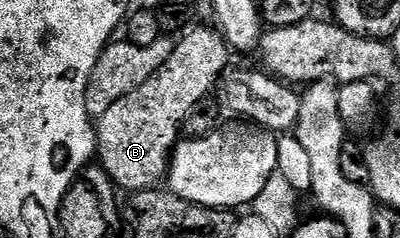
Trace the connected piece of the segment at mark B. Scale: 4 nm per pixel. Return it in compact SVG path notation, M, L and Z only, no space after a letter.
M204 23L197 26L197 29L190 30L184 38L176 41L170 59L166 59L166 63L162 63L162 67L158 67L158 71L154 71L154 75L150 75L146 83L142 83L142 87L118 99L118 103L114 103L114 107L110 107L106 115L98 118L95 126L98 161L111 177L113 186L120 188L121 185L127 191L139 191L159 186L167 178L168 167L172 163L172 151L182 137L180 128L183 125L185 128L190 111L194 111L197 103L213 92L215 85L217 88L218 82L229 68L230 46L224 40L223 32Z

